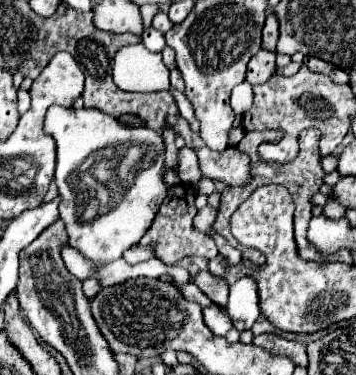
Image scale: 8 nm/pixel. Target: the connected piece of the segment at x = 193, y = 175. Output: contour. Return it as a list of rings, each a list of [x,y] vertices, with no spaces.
[[[184,147],[179,153],[179,178],[183,184],[194,185],[201,177],[197,155],[193,149]]]

